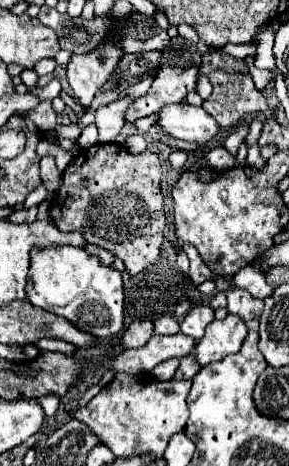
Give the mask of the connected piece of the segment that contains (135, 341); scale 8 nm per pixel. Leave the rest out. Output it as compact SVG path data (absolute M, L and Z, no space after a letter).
M138 319L138 321L132 321L132 323L128 325L128 329L122 333L120 345L126 347L126 349L142 347L150 337L152 337L152 321Z

